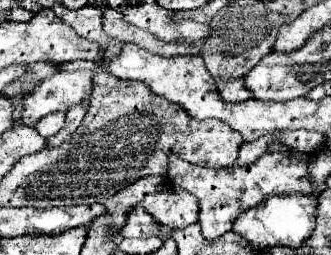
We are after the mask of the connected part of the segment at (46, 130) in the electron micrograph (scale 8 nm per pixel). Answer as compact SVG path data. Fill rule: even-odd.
M53 112L53 114L47 114L45 118L41 118L37 124L35 124L35 130L43 136L43 138L51 138L53 134L57 134L65 124L65 112Z

